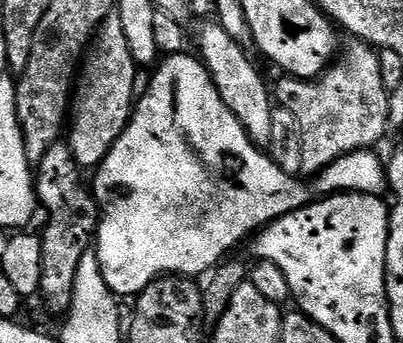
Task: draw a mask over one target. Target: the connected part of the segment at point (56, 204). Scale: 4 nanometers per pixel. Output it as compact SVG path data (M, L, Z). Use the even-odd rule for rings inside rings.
M58 141L38 161L34 171L36 197L42 211L48 214L48 224L42 230L42 285L44 303L59 317L67 316L72 304L74 281L82 257L89 254L100 225L100 212L93 192L84 188L82 168L71 146Z

